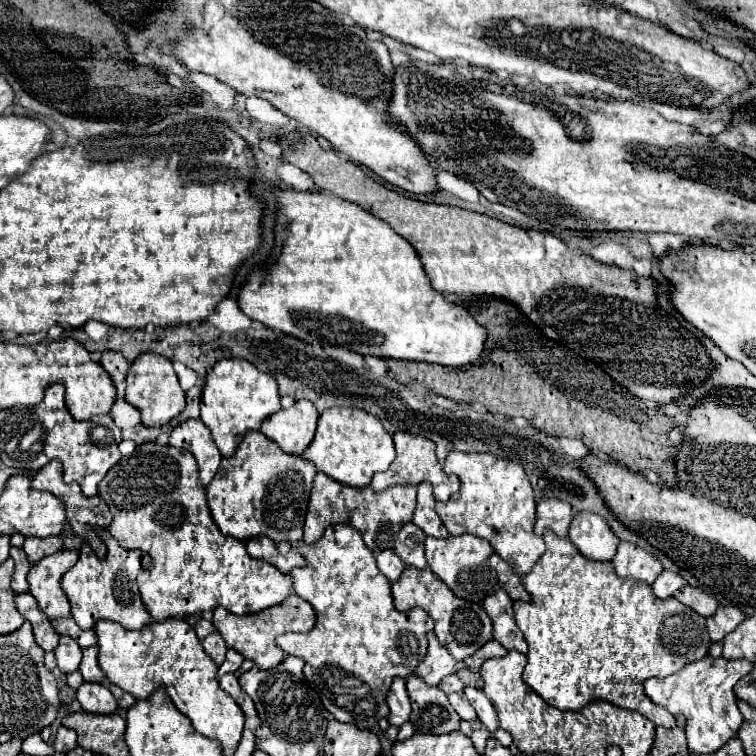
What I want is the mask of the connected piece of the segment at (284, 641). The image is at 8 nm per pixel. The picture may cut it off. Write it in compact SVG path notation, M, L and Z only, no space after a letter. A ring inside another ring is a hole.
M350 525L328 527L326 533L312 545L304 541L282 541L278 543L278 551L286 553L290 549L298 549L306 565L290 571L294 577L294 593L308 601L316 611L316 625L308 633L284 633L276 639L276 645L286 655L296 655L306 661L304 677L310 681L310 687L320 695L324 707L342 723L352 723L358 727L374 727L380 719L388 715L386 693L396 675L410 675L420 659L426 655L428 639L426 633L434 629L430 615L424 609L398 611L392 603L392 583L386 575L376 567L376 559L372 551L360 539L360 533Z

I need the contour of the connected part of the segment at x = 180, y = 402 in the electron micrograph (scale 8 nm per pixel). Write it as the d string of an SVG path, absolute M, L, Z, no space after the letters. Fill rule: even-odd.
M142 353L130 365L130 371L126 375L126 401L142 413L142 423L146 427L160 427L184 411L186 395L178 383L172 363L166 357L156 353Z

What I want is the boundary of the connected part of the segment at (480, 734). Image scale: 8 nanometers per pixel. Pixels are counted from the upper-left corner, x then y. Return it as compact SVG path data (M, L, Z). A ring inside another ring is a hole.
M474 719L474 721L460 721L460 731L462 731L466 737L472 739L472 743L474 743L474 747L476 747L478 753L484 751L490 733L488 733L488 729L486 729L478 719Z

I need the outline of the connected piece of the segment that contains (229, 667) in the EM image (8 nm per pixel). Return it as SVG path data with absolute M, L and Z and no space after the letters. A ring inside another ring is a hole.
M228 649L228 653L226 653L226 661L218 667L218 677L226 675L226 673L234 673L234 671L238 671L240 665L242 665L242 661L244 661L244 657L242 657L240 653L236 653L234 649Z

